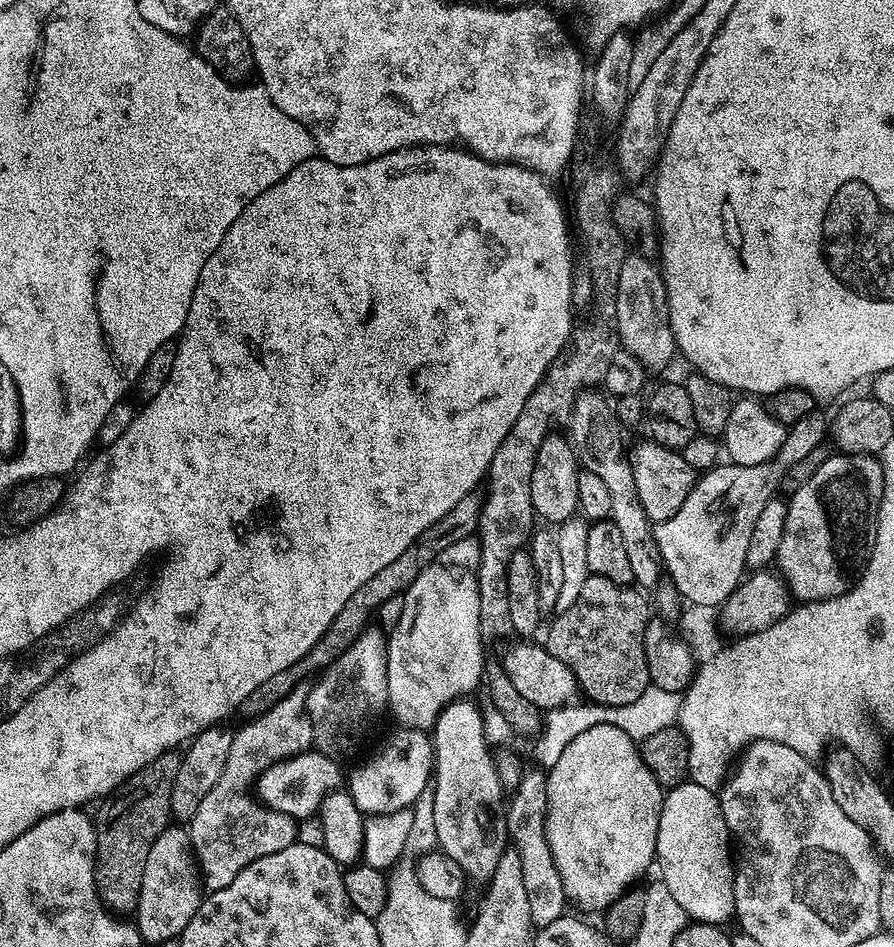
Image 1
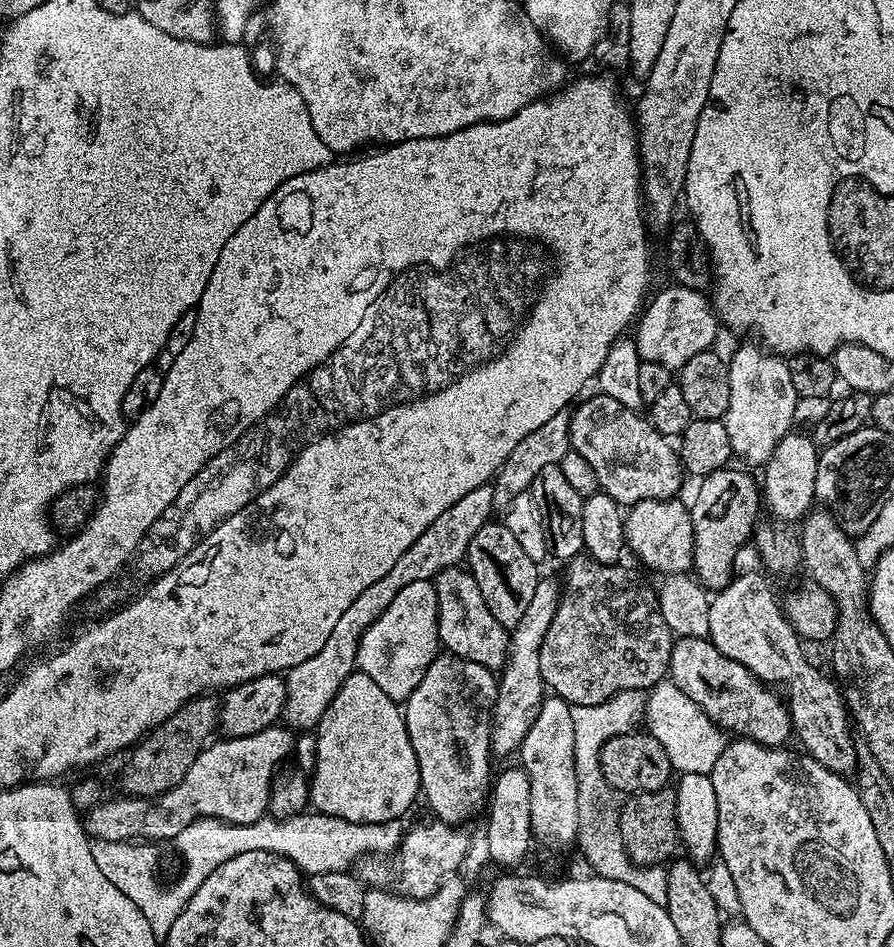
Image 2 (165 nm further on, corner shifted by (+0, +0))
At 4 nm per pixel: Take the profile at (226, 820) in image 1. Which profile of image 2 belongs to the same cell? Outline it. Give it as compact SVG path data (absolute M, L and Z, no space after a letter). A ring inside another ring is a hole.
M491 483L478 486L478 490L470 490L466 498L458 498L450 510L438 514L438 518L434 518L434 522L422 530L418 542L414 542L414 546L410 546L410 550L406 550L406 554L394 562L390 574L378 578L374 586L366 586L366 590L362 590L362 594L358 594L358 598L346 606L334 630L330 630L330 638L326 638L322 650L318 650L314 658L306 658L306 662L298 662L298 666L288 669L284 676L282 716L285 721L289 720L287 723L293 729L312 730L319 725L326 710L332 707L334 694L338 694L342 682L346 682L346 678L356 668L356 654L364 630L378 619L382 610L390 606L390 602L394 602L402 586L410 586L410 582L419 580L432 580L440 571L459 565L468 555L470 538L474 538L474 534L478 534L478 530L489 523L491 516L488 515L491 512L494 512Z

